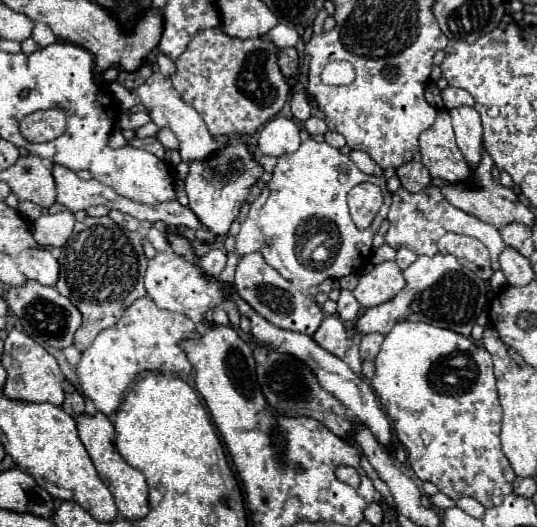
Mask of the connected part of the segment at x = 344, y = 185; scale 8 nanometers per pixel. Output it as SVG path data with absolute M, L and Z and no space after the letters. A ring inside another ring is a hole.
M309 138L307 142L301 144L297 152L285 154L277 160L273 178L269 180L267 188L271 194L265 206L261 208L257 220L263 232L261 234L263 244L277 248L285 268L295 276L293 284L299 290L319 286L327 278L339 280L343 276L359 272L359 268L365 266L365 262L371 256L373 234L377 232L379 224L387 218L389 204L391 204L391 194L387 190L387 180L383 176L363 174L349 156L341 154L341 150L331 148L327 142L315 142L313 138ZM361 182L377 184L385 194L383 206L367 230L359 230L353 224L345 202L347 192ZM327 232L331 232L329 238L321 240L321 236L327 236ZM321 244L327 250L331 250L331 254L325 262L315 262L311 258L311 252Z

